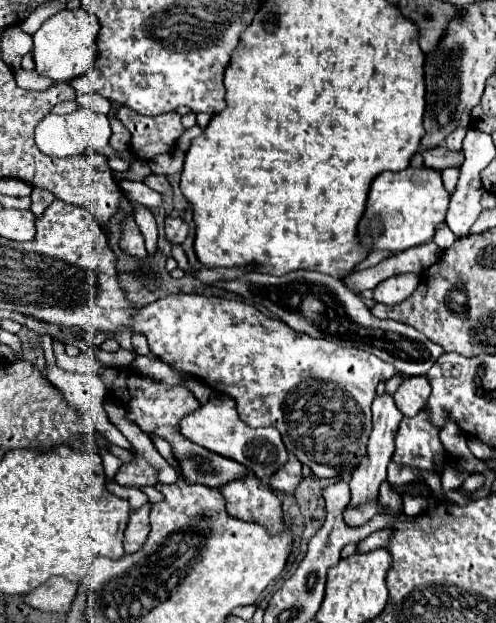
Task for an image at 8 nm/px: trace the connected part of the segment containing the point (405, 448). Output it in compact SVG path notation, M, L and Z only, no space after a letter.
M421 409L417 417L401 421L395 435L395 453L391 461L415 469L427 469L437 477L441 477L449 465L455 465L439 439L439 427L431 423L425 409Z

